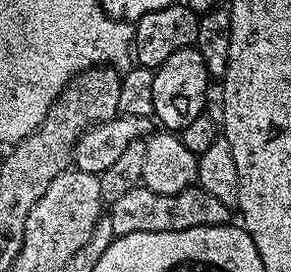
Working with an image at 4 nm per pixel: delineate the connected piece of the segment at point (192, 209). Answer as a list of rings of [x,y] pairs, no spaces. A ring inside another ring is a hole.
[[[197,184],[176,194],[153,192],[145,185],[134,186],[118,200],[109,203],[105,217],[113,224],[116,236],[133,232],[185,232],[202,226],[225,226],[232,221],[232,207],[221,204],[217,196],[205,192]]]

